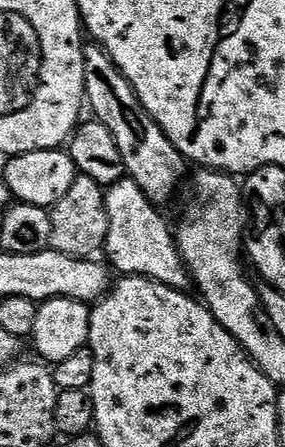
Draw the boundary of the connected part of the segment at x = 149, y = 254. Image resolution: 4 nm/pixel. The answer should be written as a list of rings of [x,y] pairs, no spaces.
[[[130,180],[116,182],[114,185],[107,187],[106,216],[110,218],[110,228],[106,232],[106,244],[103,248],[103,253],[108,254],[108,258],[106,257],[107,265],[115,273],[117,270],[117,275],[120,276],[149,278],[158,284],[166,284],[175,290],[187,291],[188,286],[190,286],[188,269],[184,267],[180,249],[176,247],[176,236],[173,227],[156,210],[159,210],[157,203],[150,201],[142,192],[142,188],[138,188],[138,184],[134,184]]]

